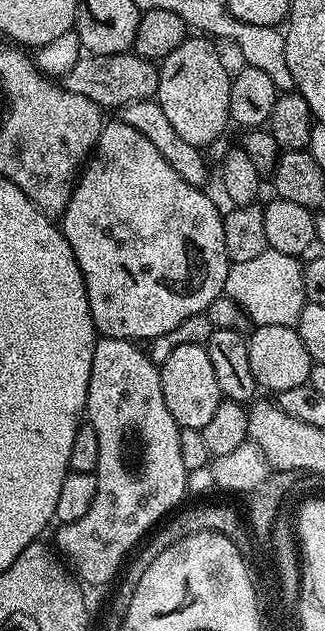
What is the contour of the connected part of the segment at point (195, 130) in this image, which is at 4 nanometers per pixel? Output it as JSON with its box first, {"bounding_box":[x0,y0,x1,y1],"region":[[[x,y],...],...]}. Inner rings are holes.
{"bounding_box":[155,34,232,150],"region":[[[200,34],[189,35],[165,60],[159,61],[158,86],[156,87],[155,101],[162,106],[166,119],[178,130],[179,136],[190,142],[190,146],[204,150],[207,144],[212,144],[224,132],[224,127],[229,127],[228,111],[230,110],[230,86],[232,76],[220,57],[220,52],[215,48],[211,39]]]}

